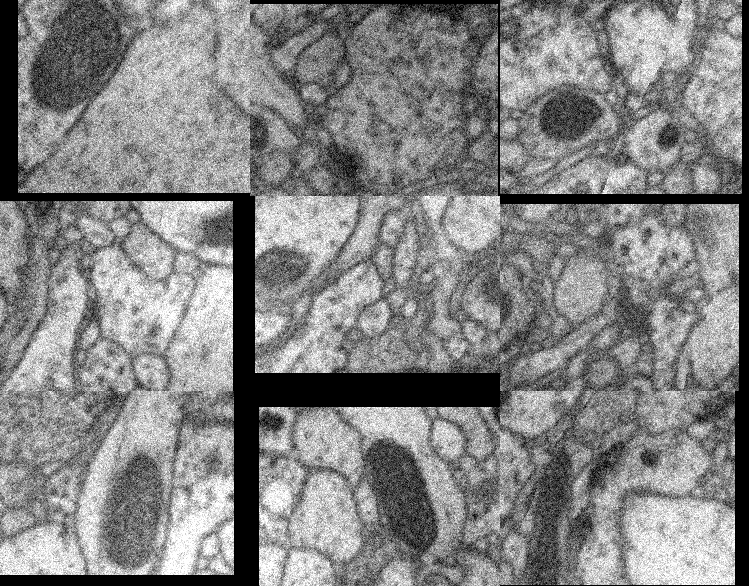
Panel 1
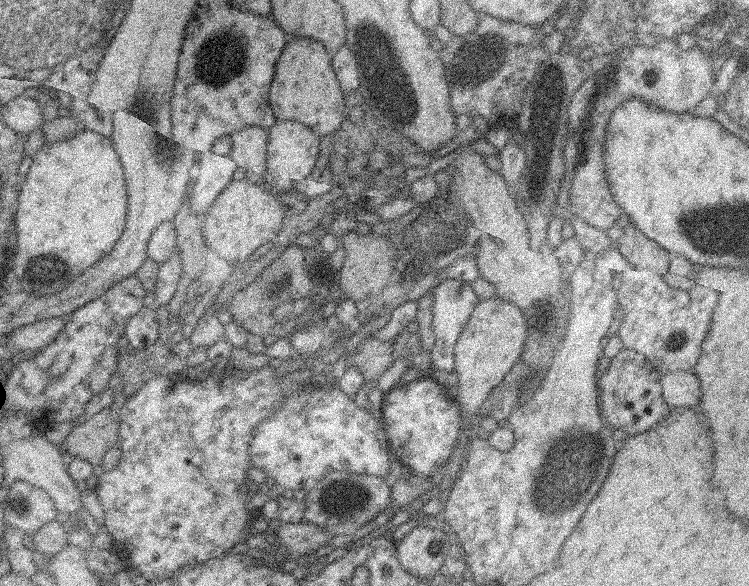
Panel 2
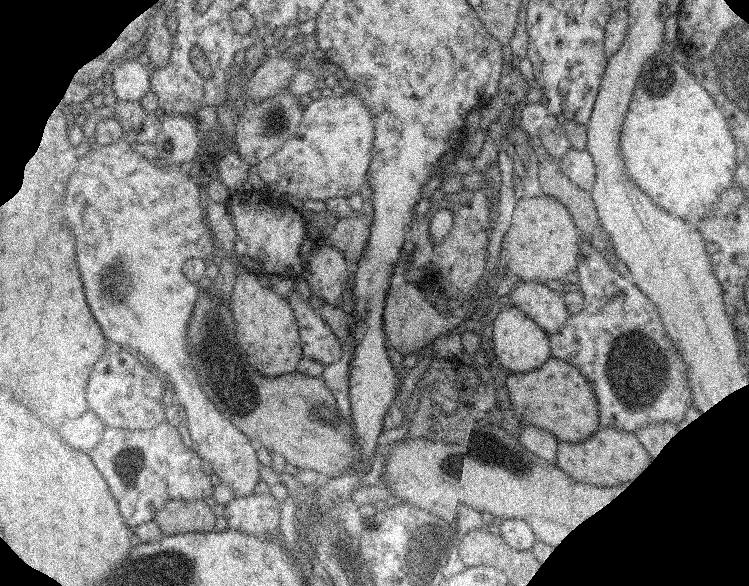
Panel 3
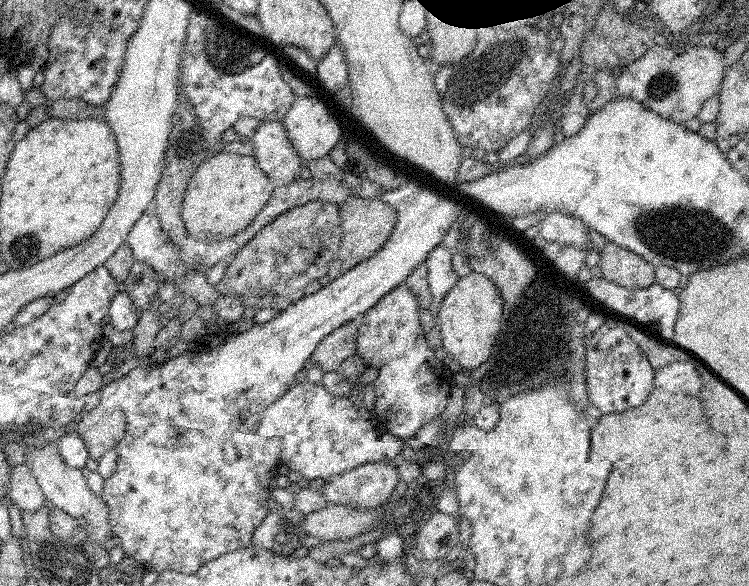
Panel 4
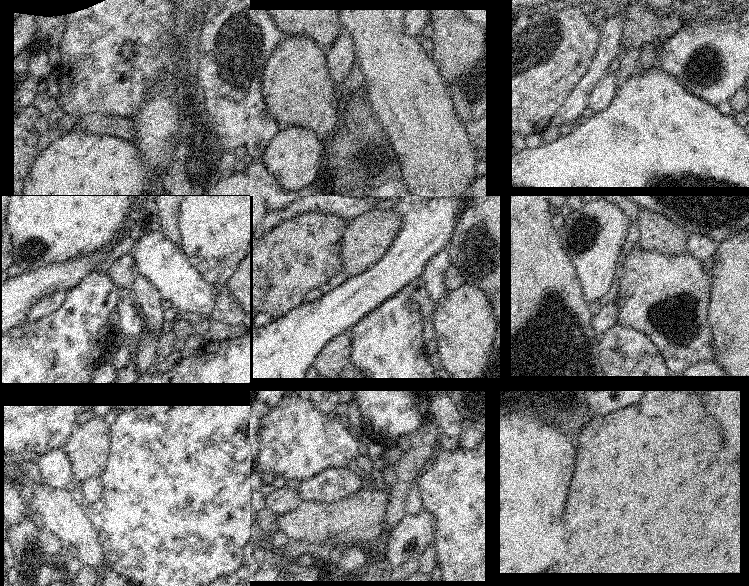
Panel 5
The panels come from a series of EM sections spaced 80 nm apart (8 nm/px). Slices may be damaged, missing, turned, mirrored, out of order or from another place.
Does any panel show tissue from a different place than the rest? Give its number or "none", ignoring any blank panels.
none

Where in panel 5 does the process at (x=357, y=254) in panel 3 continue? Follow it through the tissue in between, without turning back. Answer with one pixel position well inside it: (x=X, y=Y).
(x=331, y=361)

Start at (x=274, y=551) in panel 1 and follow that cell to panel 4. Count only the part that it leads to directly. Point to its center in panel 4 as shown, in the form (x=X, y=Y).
(x=273, y=149)

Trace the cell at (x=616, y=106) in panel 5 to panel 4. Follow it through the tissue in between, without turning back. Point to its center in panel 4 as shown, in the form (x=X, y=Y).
(x=192, y=482)

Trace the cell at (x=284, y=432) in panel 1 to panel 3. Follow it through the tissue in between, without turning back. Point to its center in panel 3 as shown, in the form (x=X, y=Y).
(x=658, y=440)

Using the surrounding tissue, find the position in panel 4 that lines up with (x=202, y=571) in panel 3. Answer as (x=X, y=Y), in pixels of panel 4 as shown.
(x=652, y=219)

